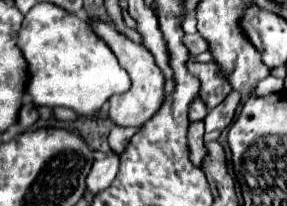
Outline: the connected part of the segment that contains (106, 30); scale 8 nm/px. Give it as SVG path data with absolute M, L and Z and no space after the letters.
M94 21L92 23L94 31L108 43L108 47L114 51L114 55L118 57L120 65L128 71L130 79L132 79L132 87L122 93L122 95L114 95L110 99L110 121L116 123L118 127L142 127L146 121L150 121L156 111L162 107L162 101L164 101L164 85L166 85L166 79L164 79L164 73L162 69L156 65L152 53L142 47L142 45L136 45L132 43L126 35L118 33L114 29L114 25L110 23L100 23L100 21Z

